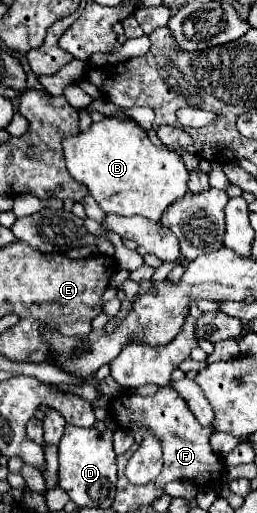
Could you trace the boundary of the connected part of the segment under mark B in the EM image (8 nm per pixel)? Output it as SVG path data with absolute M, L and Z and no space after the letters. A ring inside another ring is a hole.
M106 116L100 122L92 122L86 132L64 138L62 148L68 162L68 172L74 180L82 182L88 188L88 192L94 196L94 200L106 214L140 214L150 220L160 220L164 210L188 192L188 170L182 162L182 156L176 150L154 146L148 134L132 118Z

